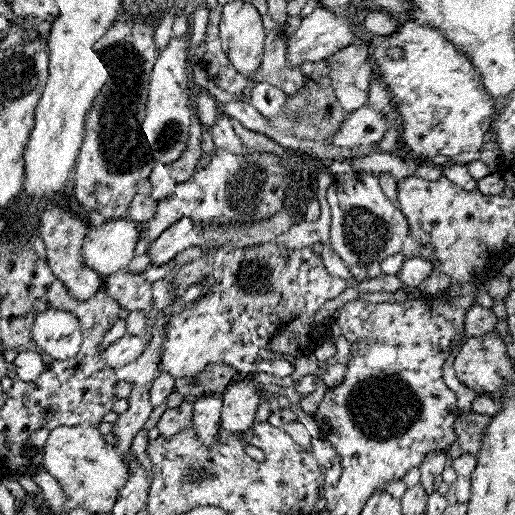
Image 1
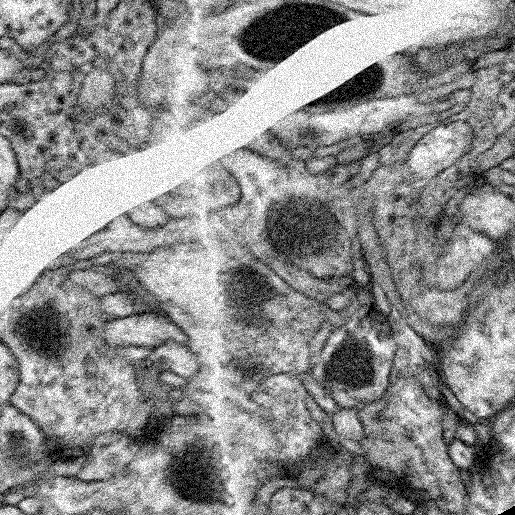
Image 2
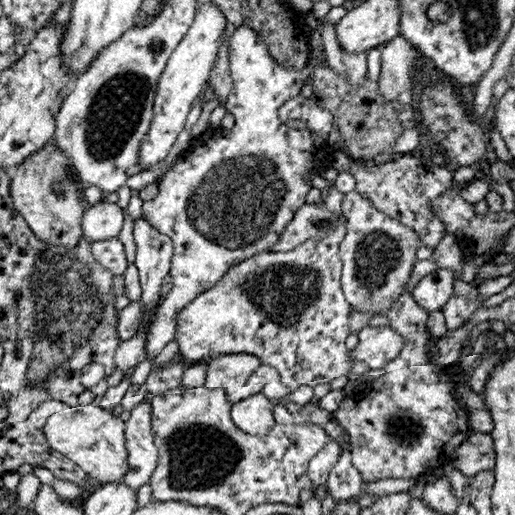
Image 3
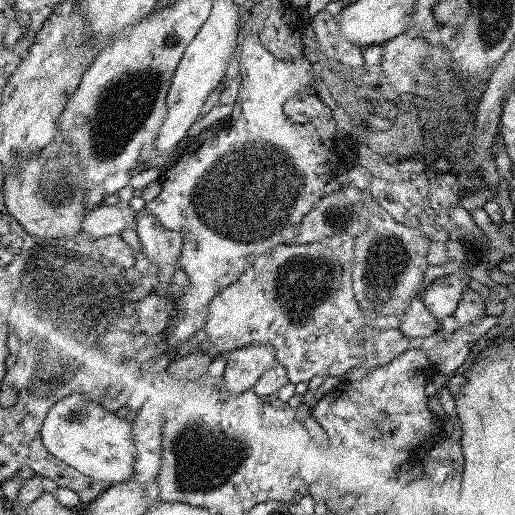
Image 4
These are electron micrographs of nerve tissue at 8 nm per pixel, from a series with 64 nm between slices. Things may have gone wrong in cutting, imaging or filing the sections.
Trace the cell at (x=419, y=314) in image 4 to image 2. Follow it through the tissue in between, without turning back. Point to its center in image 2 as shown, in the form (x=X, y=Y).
(x=211, y=478)

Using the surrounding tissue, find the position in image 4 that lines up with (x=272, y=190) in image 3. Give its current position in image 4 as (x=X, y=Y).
(x=285, y=182)

